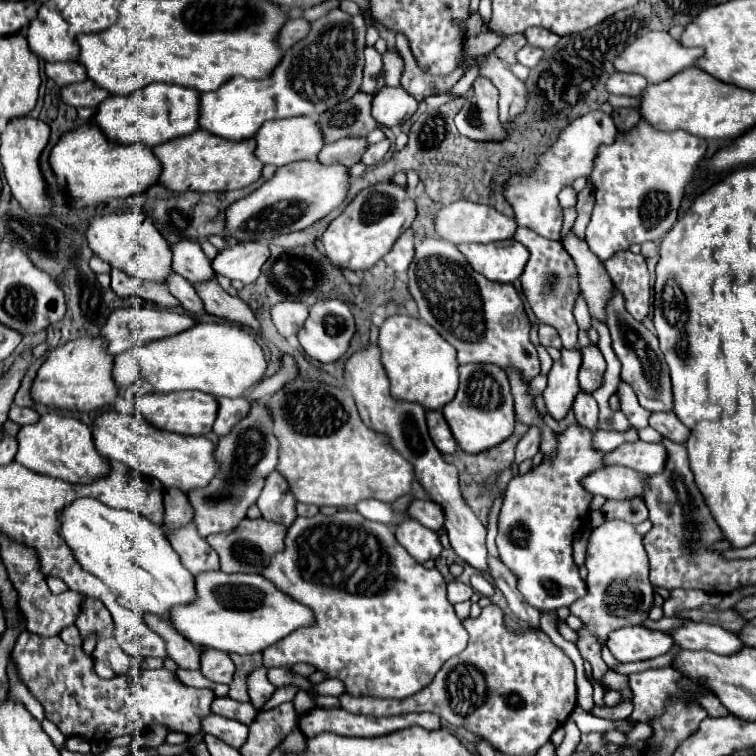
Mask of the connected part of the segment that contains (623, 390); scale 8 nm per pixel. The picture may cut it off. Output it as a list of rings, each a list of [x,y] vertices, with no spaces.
[[[620,382],[616,394],[618,394],[618,398],[620,398],[620,410],[624,412],[624,416],[626,416],[628,420],[634,420],[632,426],[634,426],[634,428],[644,426],[644,424],[646,424],[644,420],[650,418],[650,412],[640,406],[634,390],[632,390],[626,382]]]

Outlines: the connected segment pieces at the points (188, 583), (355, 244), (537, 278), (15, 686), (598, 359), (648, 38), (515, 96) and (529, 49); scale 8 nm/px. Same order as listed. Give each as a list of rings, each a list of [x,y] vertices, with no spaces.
[[[78,498],[60,510],[58,534],[68,544],[74,558],[82,566],[82,570],[100,578],[118,596],[124,596],[144,612],[156,612],[164,620],[168,620],[168,612],[172,610],[172,606],[188,604],[196,600],[194,576],[184,568],[184,564],[180,562],[180,556],[172,550],[172,546],[164,538],[162,528],[152,524],[148,518],[144,518],[138,512],[108,508],[96,498]]]
[[[394,182],[374,184],[356,194],[356,198],[346,206],[346,210],[330,222],[322,236],[324,250],[332,262],[340,268],[368,270],[372,268],[400,238],[400,234],[410,228],[416,218],[416,204],[408,196],[406,186]]]
[[[518,228],[514,238],[518,242],[522,242],[528,250],[530,250],[530,260],[526,264],[524,274],[520,276],[522,282],[522,294],[526,296],[530,308],[534,310],[538,322],[542,324],[550,324],[558,330],[560,338],[562,338],[562,346],[564,348],[576,348],[576,334],[578,334],[578,324],[574,320],[574,304],[576,298],[580,294],[578,288],[578,272],[574,266],[574,260],[570,258],[570,254],[564,250],[562,242],[554,242],[548,240],[528,228]]]
[[[10,660],[10,664],[8,664],[8,678],[10,678],[10,682],[12,682],[10,698],[16,700],[16,702],[20,702],[38,722],[42,722],[42,720],[44,720],[44,710],[42,710],[42,706],[36,702],[36,698],[32,698],[32,694],[28,694],[26,686],[22,686],[20,680],[16,678],[16,668],[12,666],[12,660]]]
[[[592,344],[588,348],[582,348],[582,364],[578,370],[580,390],[588,392],[588,394],[598,390],[602,386],[604,370],[606,370],[606,362],[604,362],[598,346]]]
[[[648,32],[630,46],[626,46],[624,52],[614,58],[614,68],[618,72],[640,74],[648,80],[648,84],[656,84],[664,82],[664,78],[670,78],[672,74],[678,74],[684,68],[690,68],[696,58],[700,58],[700,54],[704,54],[700,48],[684,48],[678,40],[672,40],[668,32]]]
[[[486,54],[486,62],[482,64],[480,72],[496,84],[500,96],[500,122],[504,126],[512,124],[526,112],[528,106],[528,88],[522,80],[518,80],[504,62],[500,62],[494,54]]]
[[[524,46],[524,48],[520,48],[518,50],[518,54],[516,54],[516,58],[518,58],[518,62],[520,64],[524,64],[524,66],[528,66],[528,68],[534,68],[540,60],[542,60],[542,50],[540,48],[534,48],[534,46]]]

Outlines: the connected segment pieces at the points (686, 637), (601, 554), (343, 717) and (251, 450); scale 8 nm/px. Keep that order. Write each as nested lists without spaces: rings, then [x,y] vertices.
[[[686,622],[680,628],[668,630],[674,644],[686,650],[708,650],[714,654],[734,654],[742,650],[740,642],[736,642],[736,634],[728,630],[720,630],[718,626]]]
[[[610,520],[590,532],[586,548],[586,568],[588,594],[572,604],[570,612],[584,622],[576,646],[582,658],[592,664],[594,678],[600,682],[602,674],[608,670],[600,656],[600,644],[606,642],[606,634],[616,628],[642,624],[652,608],[654,590],[648,582],[648,556],[644,554],[642,536],[634,530],[634,526],[628,526],[628,522]]]
[[[312,708],[306,714],[300,716],[298,728],[302,730],[304,736],[316,736],[320,732],[336,732],[342,736],[384,736],[384,734],[392,734],[396,730],[404,730],[410,726],[422,726],[426,730],[438,730],[440,728],[440,718],[436,718],[436,714],[400,714],[400,716],[382,716],[380,720],[376,716],[364,716],[364,714],[352,714],[346,712],[342,708]]]
[[[262,402],[252,404],[250,414],[238,422],[236,430],[232,430],[228,438],[220,438],[214,456],[220,468],[210,480],[210,484],[184,492],[188,502],[192,502],[190,506],[194,510],[194,524],[198,526],[202,536],[234,530],[246,516],[248,506],[252,506],[260,496],[266,476],[276,468],[276,436],[272,434],[272,418],[268,418]]]

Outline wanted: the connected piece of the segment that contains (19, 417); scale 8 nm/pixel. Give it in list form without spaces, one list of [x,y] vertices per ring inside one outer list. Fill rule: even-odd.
[[[12,406],[10,408],[10,416],[8,416],[12,422],[20,424],[20,426],[26,426],[26,424],[34,424],[38,422],[40,414],[34,410],[34,408],[20,408],[20,406]]]

